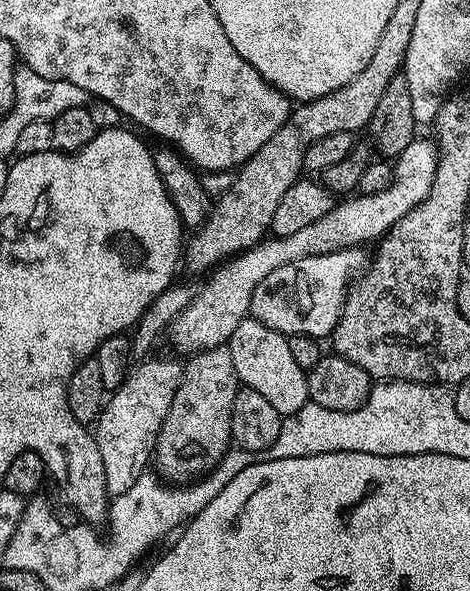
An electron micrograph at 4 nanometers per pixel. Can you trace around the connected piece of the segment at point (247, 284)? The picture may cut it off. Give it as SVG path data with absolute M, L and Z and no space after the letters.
M415 137L408 149L393 160L394 180L388 189L380 189L380 193L371 195L355 194L335 202L331 211L324 213L320 221L312 221L312 225L292 233L288 237L263 238L261 243L241 252L225 263L214 268L210 279L194 292L194 300L168 324L170 343L178 351L197 353L213 347L229 344L232 333L236 333L236 325L250 315L250 302L254 286L268 273L280 271L287 263L300 261L309 255L327 255L342 247L357 247L366 242L377 241L390 231L404 213L411 211L420 201L428 197L432 189L432 181L438 164L438 152L435 144L422 137Z

